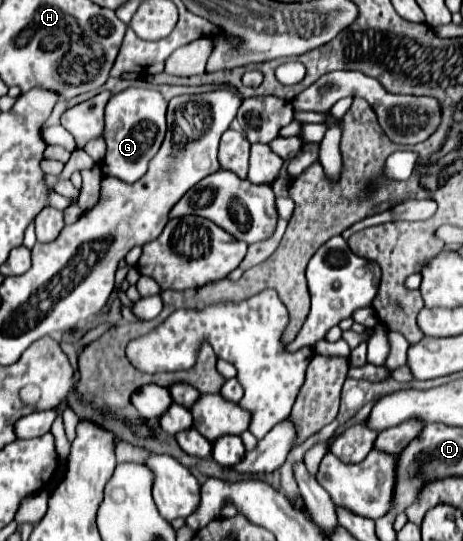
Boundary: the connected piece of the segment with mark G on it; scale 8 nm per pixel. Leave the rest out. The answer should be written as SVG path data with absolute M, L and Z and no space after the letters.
M127 88L115 94L105 110L103 138L107 142L107 152L101 160L101 172L105 176L113 176L129 184L137 182L147 172L149 160L157 154L157 150L163 144L167 132L165 112L167 112L167 102L157 90Z

